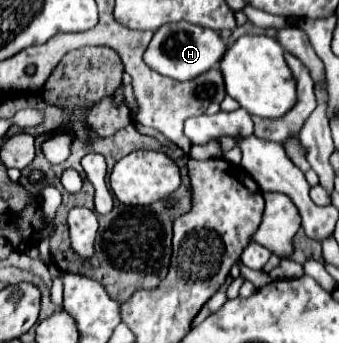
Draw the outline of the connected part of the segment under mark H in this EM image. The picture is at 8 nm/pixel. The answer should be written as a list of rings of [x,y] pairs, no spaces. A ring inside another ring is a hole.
[[[171,22],[171,24],[163,24],[153,34],[153,40],[149,42],[143,58],[149,68],[157,70],[163,76],[175,80],[193,80],[195,76],[201,76],[203,72],[217,68],[225,50],[227,50],[227,42],[219,36],[219,32],[189,22]]]

